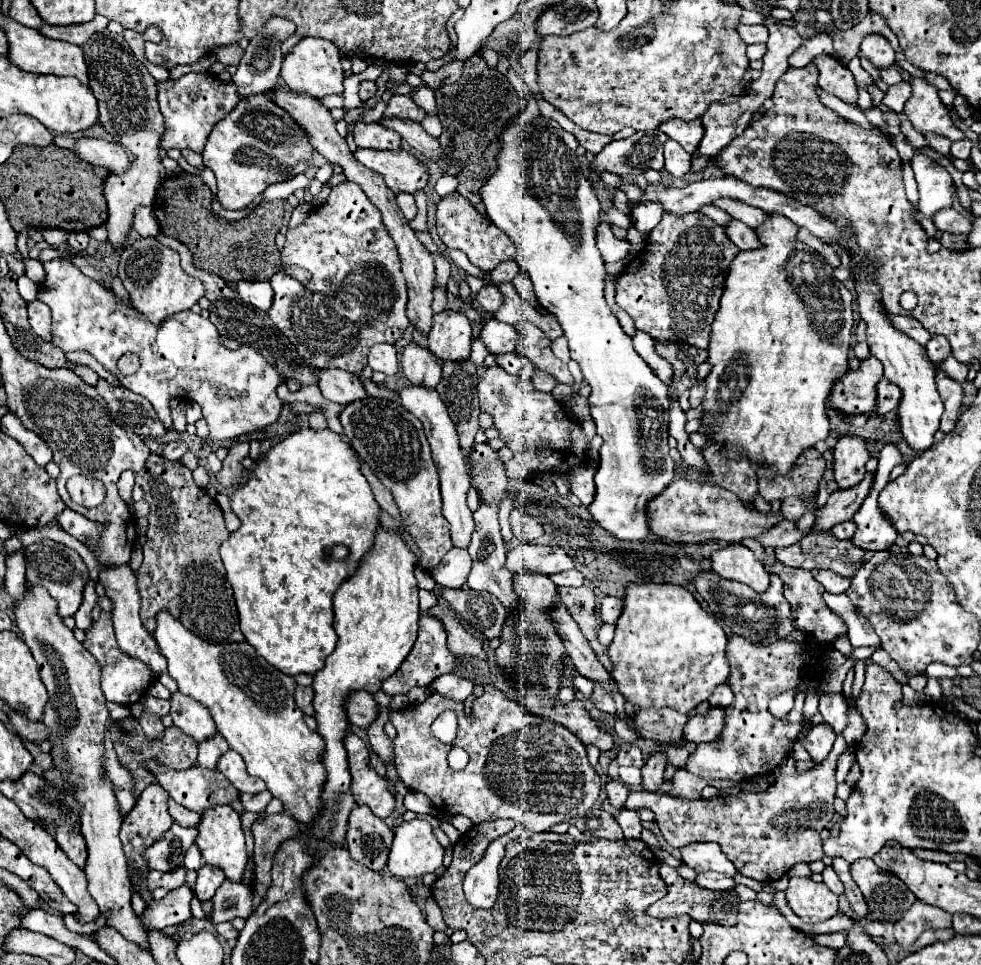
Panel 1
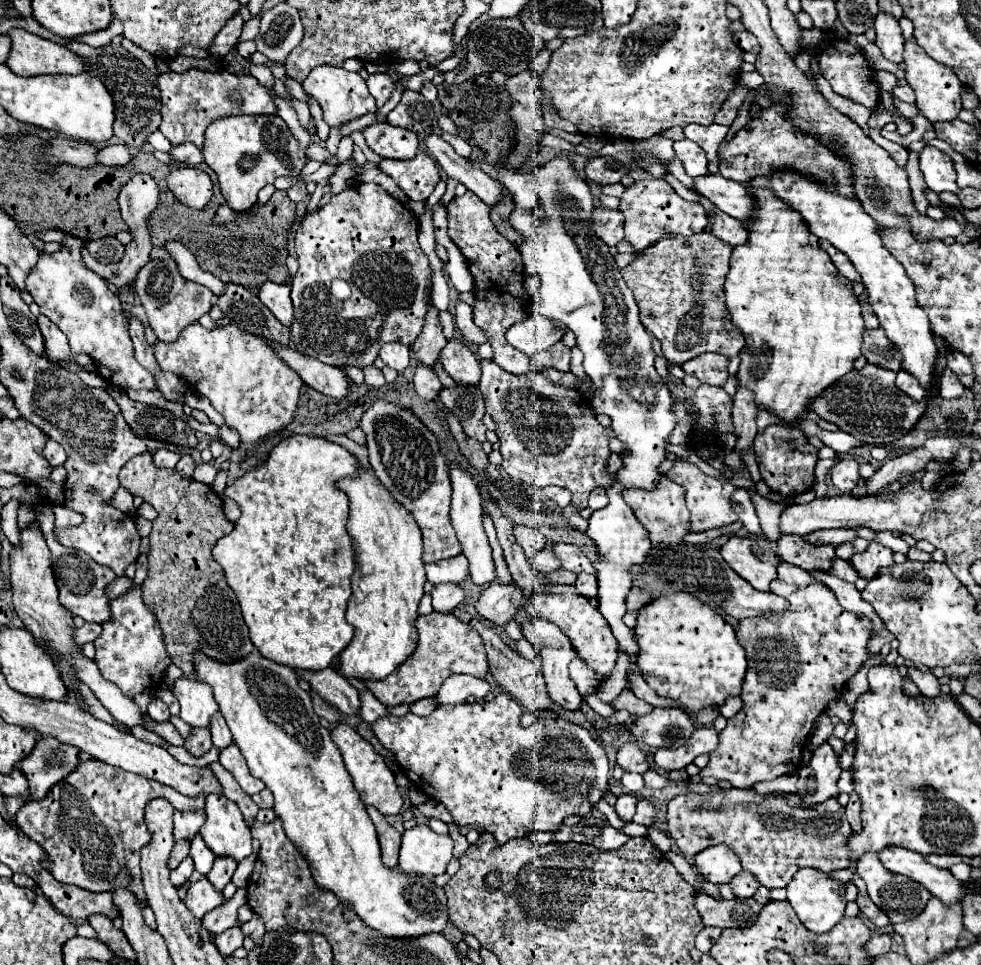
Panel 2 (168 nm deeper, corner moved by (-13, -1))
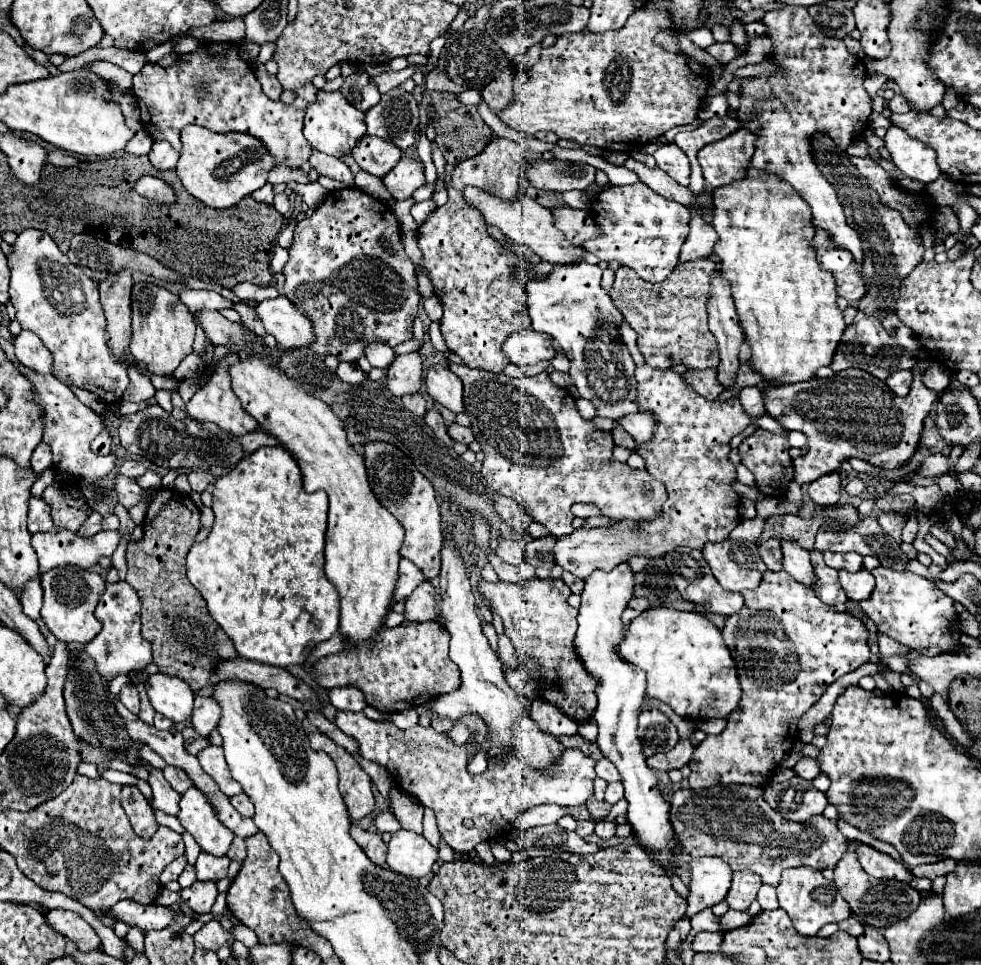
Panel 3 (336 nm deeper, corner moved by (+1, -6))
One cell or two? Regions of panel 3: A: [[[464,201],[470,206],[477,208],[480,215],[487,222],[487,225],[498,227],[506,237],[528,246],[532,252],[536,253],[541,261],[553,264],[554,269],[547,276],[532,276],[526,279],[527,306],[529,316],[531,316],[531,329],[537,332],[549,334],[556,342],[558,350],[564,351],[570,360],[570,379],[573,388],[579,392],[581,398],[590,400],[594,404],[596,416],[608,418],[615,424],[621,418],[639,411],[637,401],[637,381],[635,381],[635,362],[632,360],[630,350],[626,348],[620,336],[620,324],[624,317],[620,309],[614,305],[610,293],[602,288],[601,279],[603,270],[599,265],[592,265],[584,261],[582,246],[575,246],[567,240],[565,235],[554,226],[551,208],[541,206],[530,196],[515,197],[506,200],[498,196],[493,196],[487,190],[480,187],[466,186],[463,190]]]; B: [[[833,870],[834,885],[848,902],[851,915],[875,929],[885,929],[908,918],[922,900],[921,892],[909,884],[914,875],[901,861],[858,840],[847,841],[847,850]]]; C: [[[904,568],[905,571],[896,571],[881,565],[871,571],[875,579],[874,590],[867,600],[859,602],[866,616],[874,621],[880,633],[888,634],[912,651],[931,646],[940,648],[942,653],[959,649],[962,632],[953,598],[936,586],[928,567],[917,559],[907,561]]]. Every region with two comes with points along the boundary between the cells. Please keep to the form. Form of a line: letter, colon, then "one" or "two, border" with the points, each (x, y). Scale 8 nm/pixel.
A: two, border (583, 261), (568, 262), (553, 264)
B: two, border (861, 845), (856, 849), (857, 859), (869, 875), (908, 883)
C: two, border (905, 571), (908, 570), (923, 575), (934, 583)

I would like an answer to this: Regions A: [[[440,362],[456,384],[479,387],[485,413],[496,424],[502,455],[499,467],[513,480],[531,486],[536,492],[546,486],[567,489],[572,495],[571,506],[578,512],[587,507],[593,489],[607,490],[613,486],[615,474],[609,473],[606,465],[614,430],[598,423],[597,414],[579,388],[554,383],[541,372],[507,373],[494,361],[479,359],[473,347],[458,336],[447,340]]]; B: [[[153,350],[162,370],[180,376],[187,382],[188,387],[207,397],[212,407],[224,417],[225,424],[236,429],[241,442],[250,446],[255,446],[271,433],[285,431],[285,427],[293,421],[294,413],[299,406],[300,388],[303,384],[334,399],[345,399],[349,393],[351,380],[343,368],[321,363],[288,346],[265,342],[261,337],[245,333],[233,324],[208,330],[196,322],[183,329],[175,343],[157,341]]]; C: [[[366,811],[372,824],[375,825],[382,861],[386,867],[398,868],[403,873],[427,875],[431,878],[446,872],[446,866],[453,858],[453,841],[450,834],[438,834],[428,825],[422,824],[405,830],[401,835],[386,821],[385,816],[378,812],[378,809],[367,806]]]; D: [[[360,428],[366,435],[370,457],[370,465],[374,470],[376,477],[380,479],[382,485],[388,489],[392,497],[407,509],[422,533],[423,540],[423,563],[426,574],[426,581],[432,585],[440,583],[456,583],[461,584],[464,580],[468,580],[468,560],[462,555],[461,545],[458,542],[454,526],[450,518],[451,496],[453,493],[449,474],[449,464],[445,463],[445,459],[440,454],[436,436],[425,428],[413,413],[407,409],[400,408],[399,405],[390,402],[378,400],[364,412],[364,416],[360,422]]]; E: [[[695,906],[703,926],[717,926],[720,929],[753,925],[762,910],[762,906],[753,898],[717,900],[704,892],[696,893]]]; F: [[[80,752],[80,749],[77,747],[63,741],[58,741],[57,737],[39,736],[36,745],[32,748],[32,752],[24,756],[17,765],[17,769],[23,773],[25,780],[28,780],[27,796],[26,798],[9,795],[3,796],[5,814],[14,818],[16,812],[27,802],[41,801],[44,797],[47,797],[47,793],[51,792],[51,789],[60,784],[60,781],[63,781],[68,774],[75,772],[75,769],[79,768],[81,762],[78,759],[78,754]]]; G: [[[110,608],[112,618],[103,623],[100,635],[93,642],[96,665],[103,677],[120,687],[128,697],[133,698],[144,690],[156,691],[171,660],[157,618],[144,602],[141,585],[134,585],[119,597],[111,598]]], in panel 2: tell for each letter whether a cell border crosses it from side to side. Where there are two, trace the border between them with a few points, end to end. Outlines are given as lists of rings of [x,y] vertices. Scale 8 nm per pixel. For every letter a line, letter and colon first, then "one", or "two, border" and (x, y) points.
A: two, border (479, 359), (480, 377), (478, 385)
B: two, border (267, 342), (266, 344), (269, 348), (303, 383)
C: two, border (401, 835), (398, 849), (398, 867)
D: two, border (461, 552), (451, 557), (425, 563)
E: one
F: one
G: one

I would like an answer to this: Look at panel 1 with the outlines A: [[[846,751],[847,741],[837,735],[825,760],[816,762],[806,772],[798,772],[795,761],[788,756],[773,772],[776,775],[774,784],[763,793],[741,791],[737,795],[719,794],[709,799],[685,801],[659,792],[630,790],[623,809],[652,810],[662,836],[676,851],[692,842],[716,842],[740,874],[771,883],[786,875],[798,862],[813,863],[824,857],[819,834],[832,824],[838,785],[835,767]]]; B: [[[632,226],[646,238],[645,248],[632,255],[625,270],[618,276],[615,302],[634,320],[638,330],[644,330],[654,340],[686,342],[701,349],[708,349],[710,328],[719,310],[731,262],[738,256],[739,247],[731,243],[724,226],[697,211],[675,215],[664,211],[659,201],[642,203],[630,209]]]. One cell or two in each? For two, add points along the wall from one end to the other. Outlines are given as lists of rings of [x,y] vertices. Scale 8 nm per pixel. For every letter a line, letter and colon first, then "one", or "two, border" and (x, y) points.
A: one
B: two, border (664, 211), (655, 224), (646, 237)

